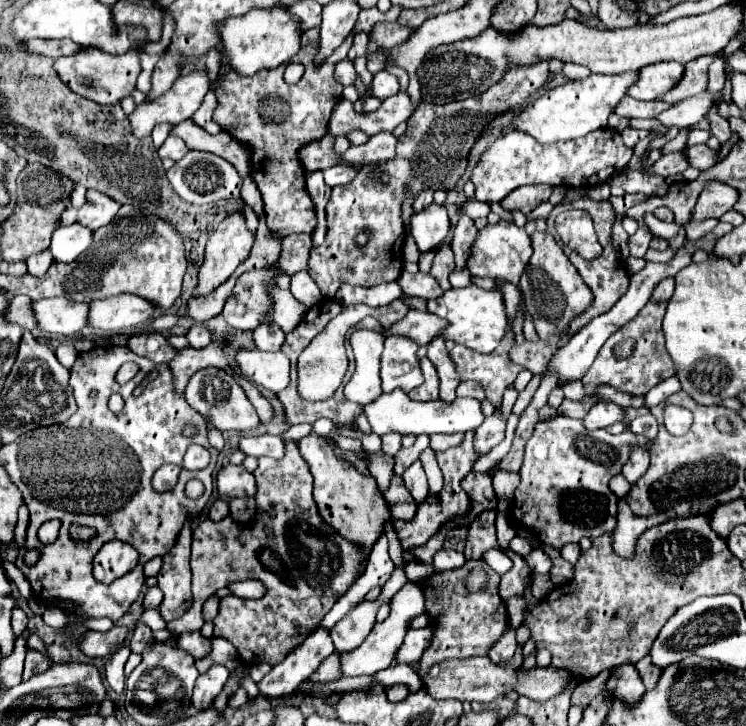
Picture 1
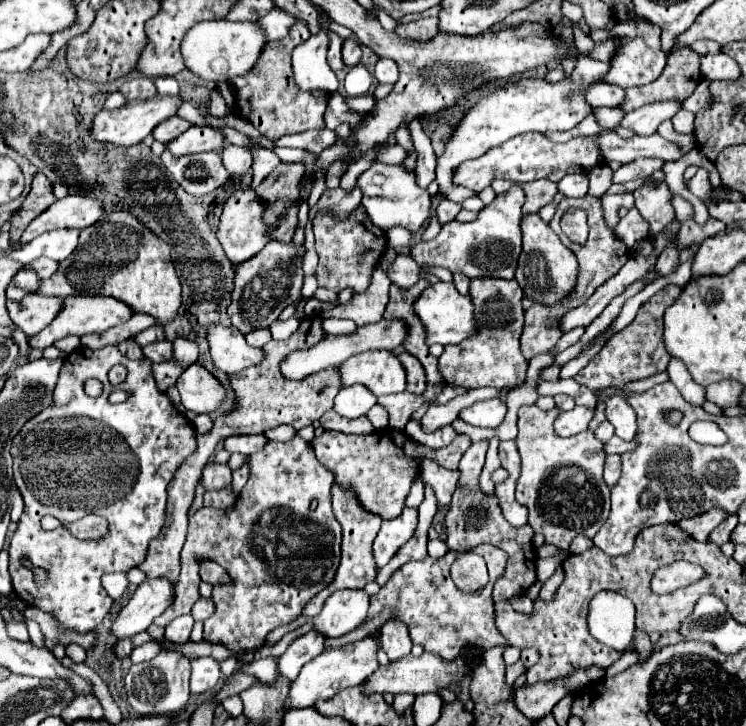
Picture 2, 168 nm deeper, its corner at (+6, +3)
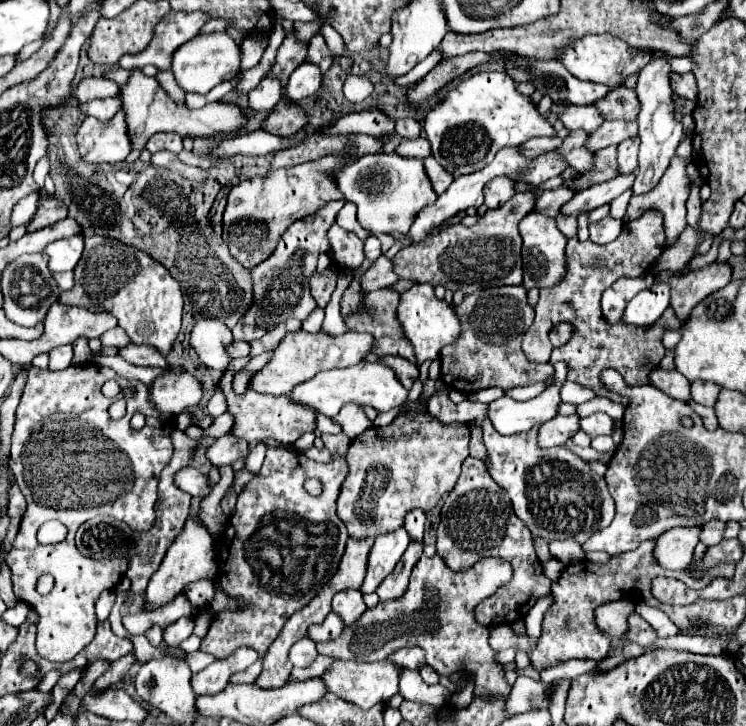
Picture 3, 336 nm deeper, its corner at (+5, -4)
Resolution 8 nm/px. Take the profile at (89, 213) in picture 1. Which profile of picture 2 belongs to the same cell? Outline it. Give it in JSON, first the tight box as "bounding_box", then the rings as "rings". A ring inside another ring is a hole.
{"bounding_box":[20,195,104,243],"rings":[[[68,195],[64,199],[58,199],[52,203],[42,215],[38,215],[24,231],[20,243],[30,243],[38,235],[60,229],[60,227],[74,227],[84,229],[94,225],[104,215],[102,203],[90,195]]]}

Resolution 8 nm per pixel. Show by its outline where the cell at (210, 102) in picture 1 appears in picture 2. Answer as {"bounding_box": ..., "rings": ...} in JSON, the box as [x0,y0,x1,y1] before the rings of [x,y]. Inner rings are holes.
{"bounding_box":[208,87,230,119],"rings":[[[214,87],[214,89],[210,91],[210,105],[208,105],[208,111],[212,113],[212,117],[218,117],[218,119],[224,117],[224,115],[228,115],[228,111],[230,111],[218,87]]]}

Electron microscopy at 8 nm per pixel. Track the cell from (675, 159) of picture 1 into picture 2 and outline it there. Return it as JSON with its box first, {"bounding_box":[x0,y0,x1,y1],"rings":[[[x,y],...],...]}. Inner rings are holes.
{"bounding_box":[614,159,664,183],"rings":[[[636,159],[632,163],[622,165],[614,173],[614,183],[626,183],[626,181],[634,181],[634,179],[644,179],[644,177],[652,175],[654,171],[660,171],[662,167],[664,167],[662,159]]]}

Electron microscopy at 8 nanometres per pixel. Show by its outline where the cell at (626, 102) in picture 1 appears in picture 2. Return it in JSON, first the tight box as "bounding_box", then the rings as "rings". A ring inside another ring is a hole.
{"bounding_box":[588,83,624,109],"rings":[[[598,83],[594,87],[588,89],[588,103],[596,109],[596,107],[622,107],[622,99],[624,99],[624,89],[616,87],[616,85],[608,85],[608,83]]]}

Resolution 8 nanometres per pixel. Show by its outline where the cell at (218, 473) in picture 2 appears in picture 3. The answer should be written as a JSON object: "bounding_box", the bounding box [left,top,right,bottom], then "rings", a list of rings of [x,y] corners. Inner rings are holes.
{"bounding_box":[173,466,209,498],"rings":[[[191,466],[181,468],[181,470],[173,476],[173,484],[175,484],[179,490],[191,494],[191,496],[205,498],[205,496],[209,494],[209,492],[207,492],[207,490],[209,490],[209,480],[207,480],[207,476],[203,476],[199,470],[195,470],[195,468],[191,468]]]}

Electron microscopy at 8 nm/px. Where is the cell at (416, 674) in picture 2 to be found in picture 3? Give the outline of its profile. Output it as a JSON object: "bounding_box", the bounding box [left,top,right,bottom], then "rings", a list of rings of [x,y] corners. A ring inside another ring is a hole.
{"bounding_box":[321,660,399,708],"rings":[[[335,660],[323,674],[321,680],[325,682],[327,690],[333,692],[335,696],[349,700],[361,708],[371,708],[379,702],[387,702],[393,694],[397,694],[397,684],[399,684],[399,668],[393,662],[345,662],[345,660]]]}

